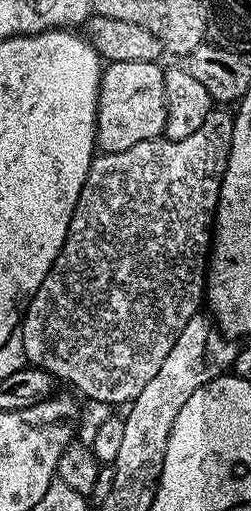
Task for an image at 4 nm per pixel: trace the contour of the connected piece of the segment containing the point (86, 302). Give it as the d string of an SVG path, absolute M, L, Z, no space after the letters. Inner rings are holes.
M223 107L212 108L209 119L201 123L201 131L193 131L189 139L142 141L137 143L137 147L129 147L129 151L100 152L92 160L89 175L85 179L85 187L81 187L81 195L77 199L77 207L73 211L73 219L65 235L65 243L57 259L49 267L49 275L45 275L39 290L26 302L25 312L21 317L25 355L34 368L45 370L60 382L68 381L76 389L74 390L76 394L84 393L89 400L100 401L103 405L124 404L123 406L126 406L134 401L137 395L141 395L145 383L149 383L149 379L157 375L161 363L165 363L165 355L173 351L173 343L177 343L177 335L181 335L189 319L196 317L205 301L205 258L208 256L213 240L215 209L219 206L219 192L235 126L234 116L226 111L228 110Z

